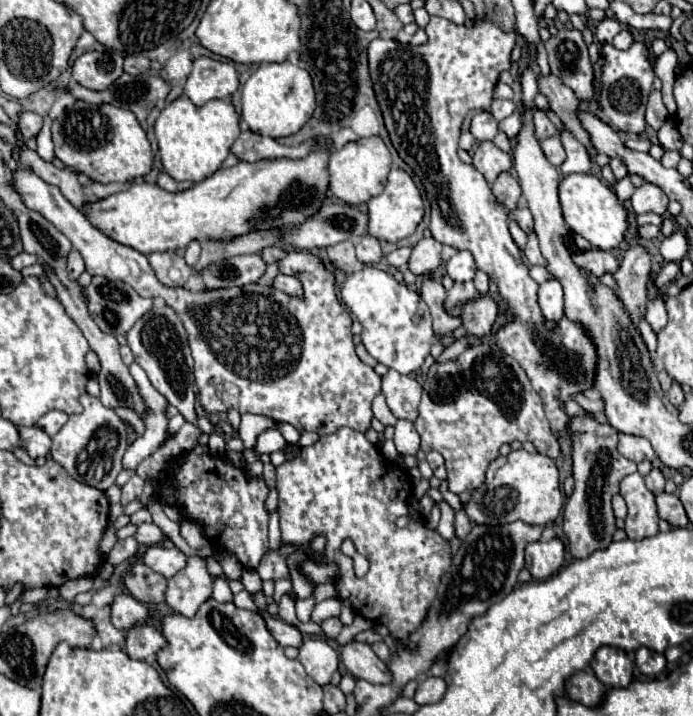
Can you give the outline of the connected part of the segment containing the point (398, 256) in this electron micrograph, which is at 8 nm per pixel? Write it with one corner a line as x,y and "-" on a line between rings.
407,245
407,247
399,247
399,249
395,249
395,251
393,251
393,253
389,253
389,257
385,257
385,259
387,259
387,263
389,263
389,265
405,267
405,265
407,265
407,261
409,261
409,255
411,255
411,247

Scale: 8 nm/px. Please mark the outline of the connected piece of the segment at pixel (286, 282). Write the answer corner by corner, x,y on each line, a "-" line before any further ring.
277,275
273,281
273,289
279,289
279,291
289,293
289,295
301,295
303,293
301,283
295,277
287,277
287,275

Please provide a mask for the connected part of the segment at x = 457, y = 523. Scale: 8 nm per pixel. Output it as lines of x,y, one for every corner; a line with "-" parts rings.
463,509
455,513
453,527
455,527
455,535
457,535
457,539
461,539
461,541
463,541
463,539
469,535
469,531
471,531
471,525
469,525
469,519
465,517
465,511
463,511

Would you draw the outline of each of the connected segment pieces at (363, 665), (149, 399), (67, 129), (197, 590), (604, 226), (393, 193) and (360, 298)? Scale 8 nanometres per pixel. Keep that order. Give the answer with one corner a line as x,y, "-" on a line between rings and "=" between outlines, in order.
345,643
341,647
341,661
347,667
347,671
357,679
365,679
369,683
389,681
389,671
385,669
385,663
371,651
367,643
=
133,363
129,367
129,371
131,371
131,377
135,379
135,383
137,383
139,393
141,393
143,403
145,403
145,413
143,413
145,433
131,443
131,447
127,449
127,453
123,457
123,469
133,469
135,471
137,465
145,457
149,457
153,451
157,451
169,439
169,433
167,433
169,401
151,385
145,371
137,363
=
75,101
71,111
67,107
65,113
53,121
51,137
55,143
55,157
61,159
63,165
77,169
103,185
141,179
153,165
151,143
133,113
107,103
91,105
85,101
=
199,555
187,557
187,565
169,579
165,601
167,605
185,617
193,617
199,605
211,597
213,579
207,571
207,559
=
571,173
559,183
559,201
565,223
573,233
585,237
593,247
611,251
615,249
627,231
627,209
617,201
615,193
591,173
=
393,169
389,173
385,191
373,199
369,199
369,227
367,233
379,241
389,241
389,243
399,243
403,239
407,239
409,235
415,233
419,221
423,219
423,199
419,189
415,187
413,179
401,171
401,169
=
365,267
347,277
341,287
341,299
363,325
361,343
371,357
401,375
417,373
421,369
437,339
431,327
429,309
417,291
407,289
405,283
399,283
393,275
377,267

